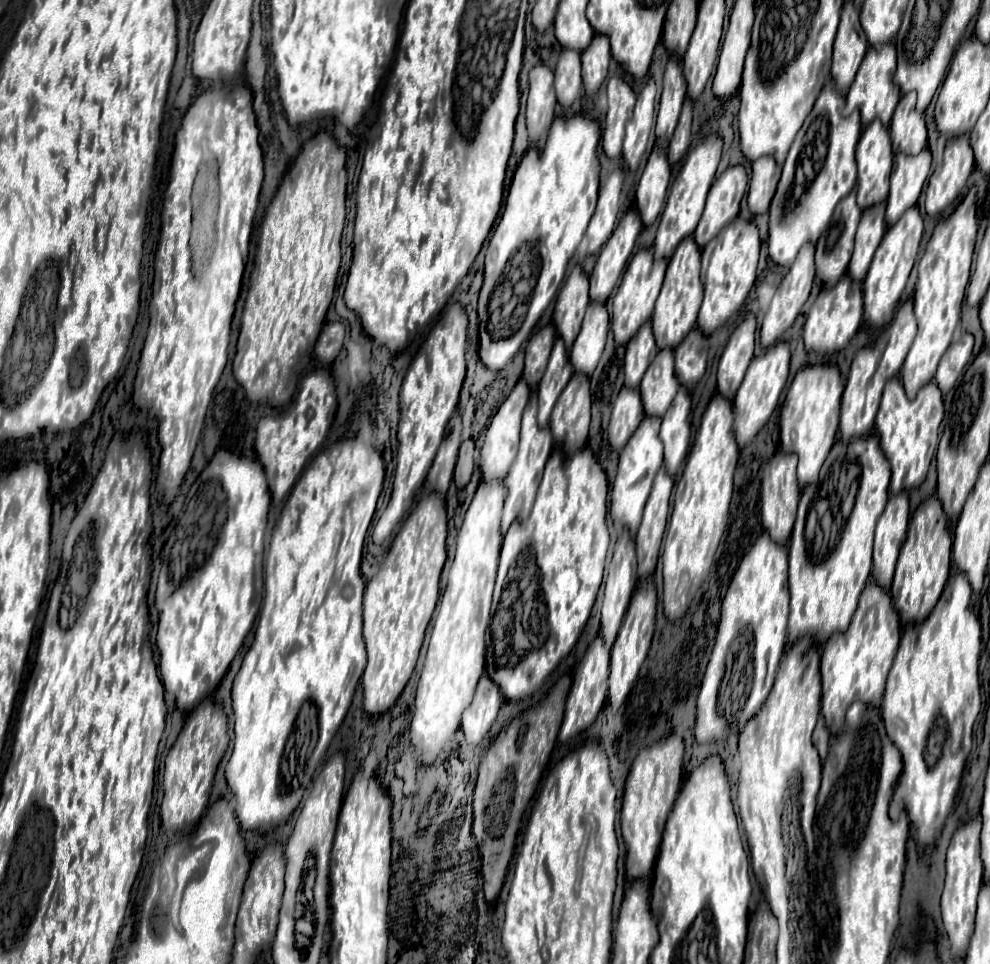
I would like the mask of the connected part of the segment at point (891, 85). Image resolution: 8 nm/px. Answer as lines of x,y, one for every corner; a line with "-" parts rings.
893,42
881,44
881,48
869,46
869,52
865,54
865,60
861,62
857,76
855,76
855,80
849,88
849,94
847,94
847,110
853,112
855,108
859,108
863,126
867,126
873,118
879,118
885,126
889,124
893,110
899,102
899,96
901,96
899,86
893,82
895,68
897,68
897,52
893,48

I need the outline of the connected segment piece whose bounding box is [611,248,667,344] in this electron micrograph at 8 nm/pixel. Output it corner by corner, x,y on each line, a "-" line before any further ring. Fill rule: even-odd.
643,248
635,252
635,256
629,260
625,274
621,278
621,284
617,288
617,294
613,298
613,318
611,318
611,330
615,334
617,344
627,344
629,338
637,332
637,328
651,318
653,304
659,296
663,276
665,276
667,260
655,260
651,248

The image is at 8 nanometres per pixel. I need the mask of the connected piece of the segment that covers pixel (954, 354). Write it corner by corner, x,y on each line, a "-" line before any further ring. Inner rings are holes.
963,334
957,342
953,342
947,352
943,354
935,380
941,388
941,392
949,392
955,384
955,380
965,372
967,364
971,362
971,354
973,354
973,336
971,334

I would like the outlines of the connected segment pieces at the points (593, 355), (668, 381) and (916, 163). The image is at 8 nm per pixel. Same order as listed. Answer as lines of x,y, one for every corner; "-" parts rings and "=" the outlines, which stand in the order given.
591,302
585,318
581,332
571,348
571,364
575,372
591,374
601,358
601,352
605,348
605,338
609,330
609,314
605,304
=
663,348
641,380
641,400
647,416
663,416
675,398
679,384
673,372
673,350
=
925,148
925,152
919,152
917,156
905,156
899,152
895,156
895,166
891,172
891,190
887,198
887,224
895,224
899,216
915,206
921,188
929,176
931,168
931,152

